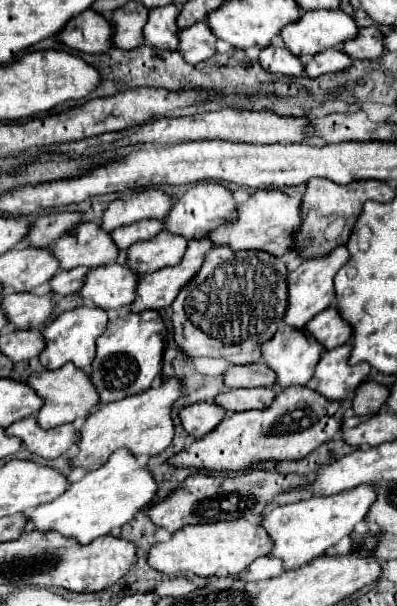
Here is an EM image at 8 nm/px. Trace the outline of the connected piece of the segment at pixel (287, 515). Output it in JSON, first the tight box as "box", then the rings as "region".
{"box":[264,483,376,569],"region":[[[366,483],[336,495],[312,497],[264,513],[264,527],[268,529],[274,541],[274,553],[270,553],[270,557],[280,557],[286,569],[296,569],[300,565],[310,563],[312,559],[326,553],[326,549],[336,545],[342,537],[350,535],[356,523],[360,523],[366,517],[374,501],[376,501],[376,487],[374,483]]]}

